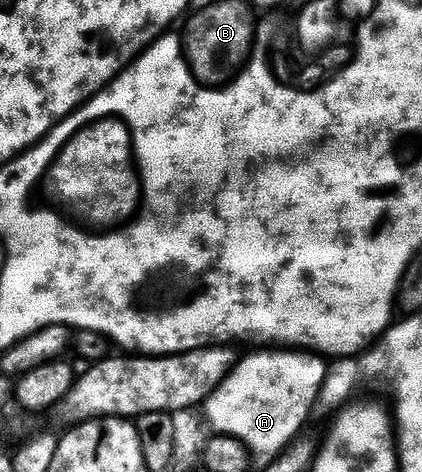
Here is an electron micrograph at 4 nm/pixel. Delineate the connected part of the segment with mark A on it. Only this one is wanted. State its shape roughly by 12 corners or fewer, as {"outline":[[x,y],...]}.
{"outline":[[308,350],[245,355],[207,423],[256,454],[297,439],[329,370]]}

